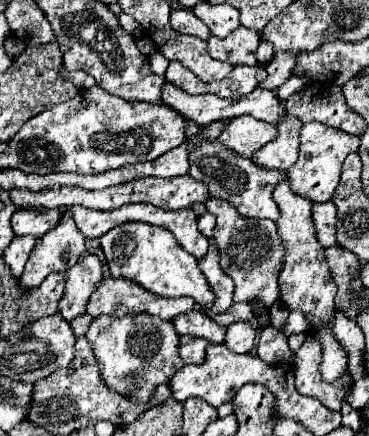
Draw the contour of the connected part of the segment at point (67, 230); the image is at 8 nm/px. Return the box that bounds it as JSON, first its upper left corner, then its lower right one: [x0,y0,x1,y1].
[20,214,84,292]

